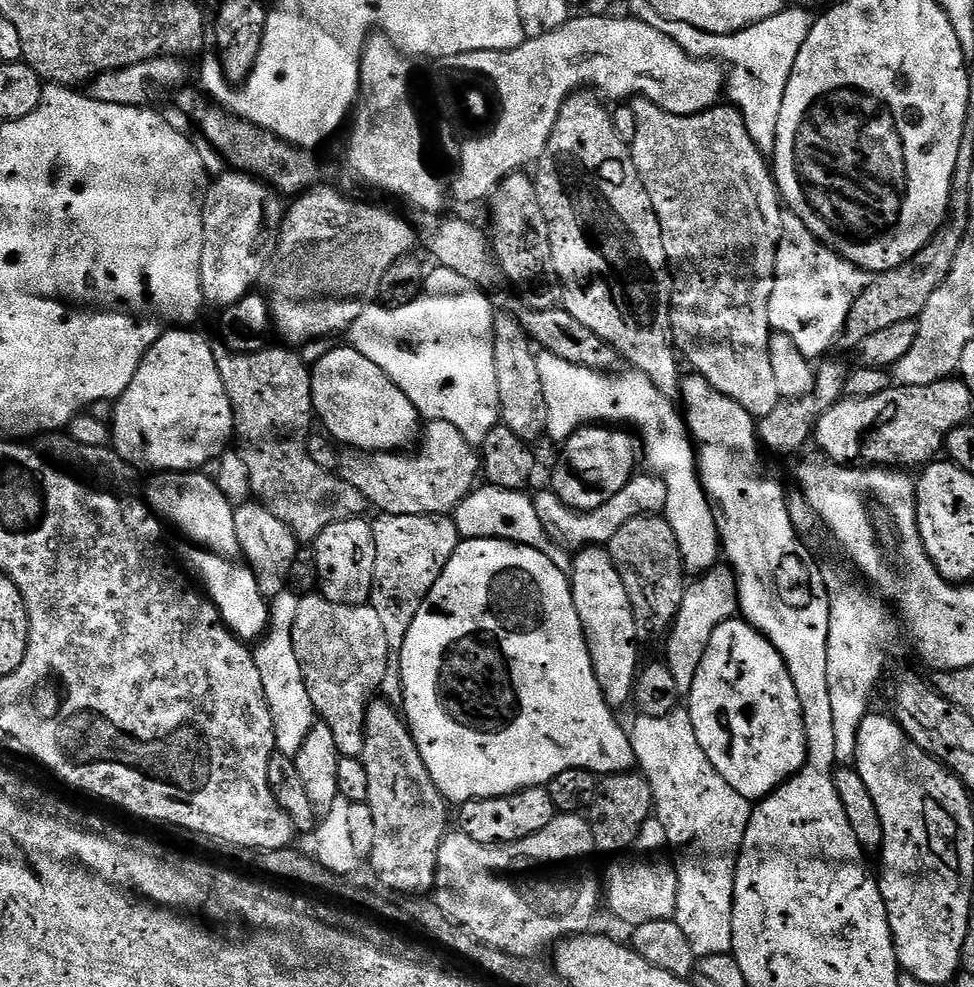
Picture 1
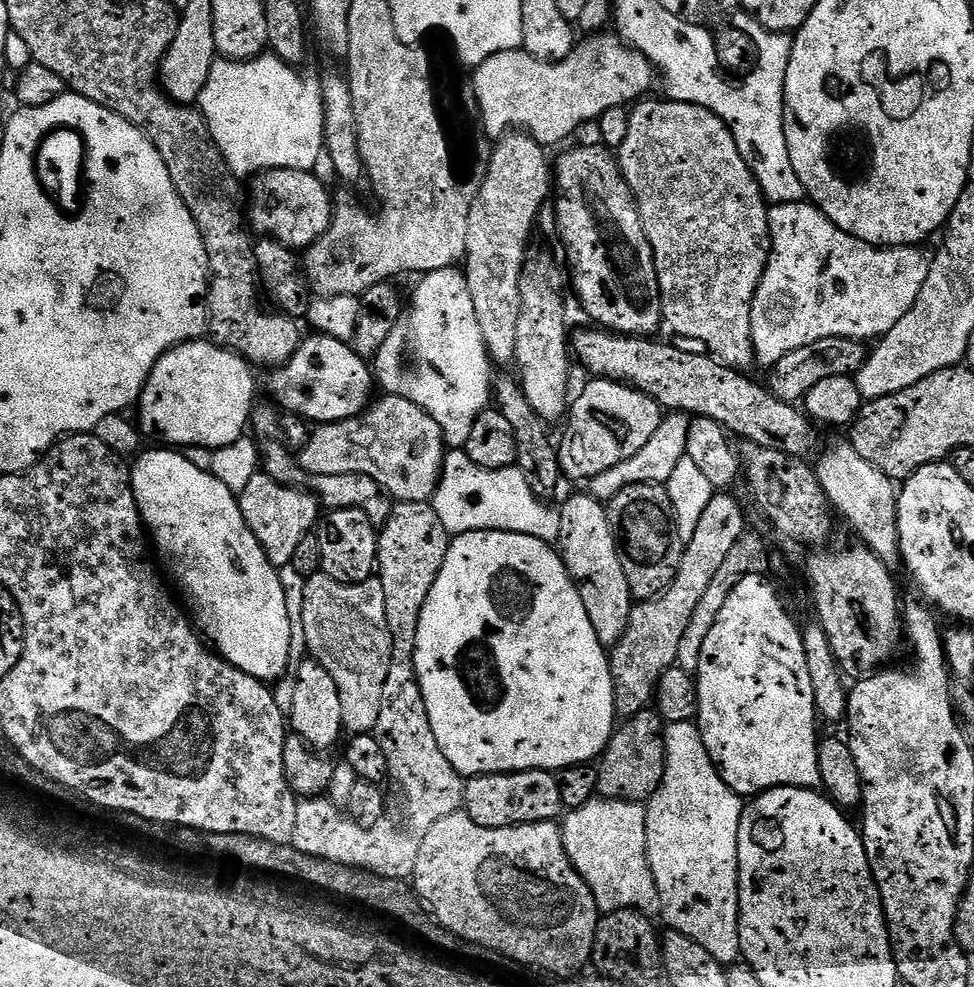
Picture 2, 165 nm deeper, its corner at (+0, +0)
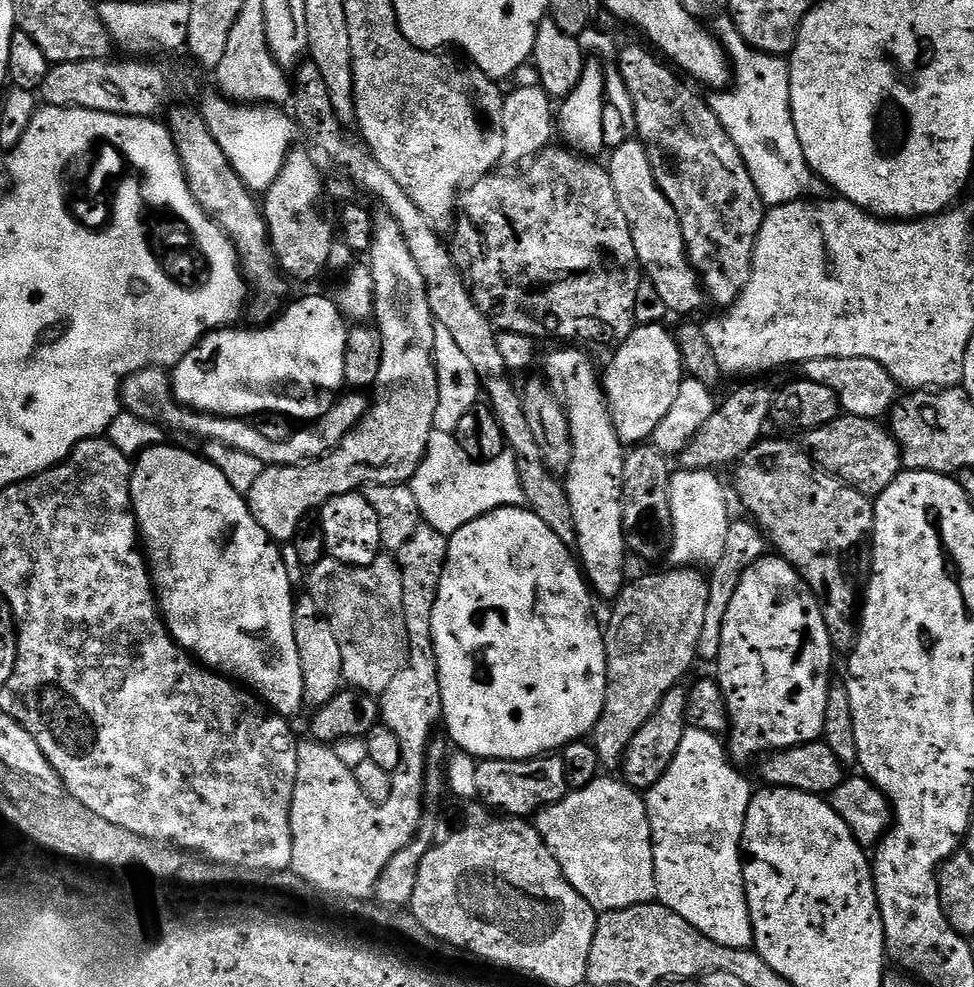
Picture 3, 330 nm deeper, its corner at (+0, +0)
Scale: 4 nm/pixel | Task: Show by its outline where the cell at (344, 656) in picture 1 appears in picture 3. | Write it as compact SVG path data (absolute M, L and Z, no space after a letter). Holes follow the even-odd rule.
M381 554L370 566L350 566L331 558L311 565L306 576L307 595L318 602L324 617L334 626L342 649L345 681L353 689L383 694L408 664L410 638L402 602L402 574L391 555Z

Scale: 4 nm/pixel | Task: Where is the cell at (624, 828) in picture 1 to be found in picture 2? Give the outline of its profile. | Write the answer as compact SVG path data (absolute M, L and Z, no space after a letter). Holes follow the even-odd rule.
M645 710L627 717L612 733L603 756L598 760L597 793L605 800L625 800L644 804L662 786L666 770L664 719L655 710Z

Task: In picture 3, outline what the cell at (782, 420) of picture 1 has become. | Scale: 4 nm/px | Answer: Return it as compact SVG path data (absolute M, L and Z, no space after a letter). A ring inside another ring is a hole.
M672 566L669 567L669 572L652 572L649 576L640 576L636 581L625 583L624 588L616 597L611 605L612 617L609 618L608 624L603 629L604 634L604 649L606 650L606 658L608 659L608 697L604 703L602 714L598 718L595 728L590 733L591 743L596 745L598 750L598 758L601 765L605 769L621 767L626 750L630 746L630 742L634 742L634 734L638 734L638 730L642 730L642 726L646 726L646 722L650 722L652 715L658 710L658 706L662 702L662 698L666 698L669 690L677 687L681 683L680 680L692 668L692 663L697 663L698 657L698 642L702 638L702 626L706 622L706 606L710 602L710 586L708 585L708 576L705 575L699 567L696 566Z

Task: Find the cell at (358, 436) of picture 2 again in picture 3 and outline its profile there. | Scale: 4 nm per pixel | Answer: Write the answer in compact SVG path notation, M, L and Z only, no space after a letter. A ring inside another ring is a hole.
M147 368L141 372L134 373L133 376L128 376L120 390L123 411L137 415L138 418L146 419L152 424L163 426L165 429L170 430L170 428L173 428L174 431L185 432L188 436L197 436L200 442L211 442L213 444L221 444L222 446L230 446L234 450L243 450L244 453L258 458L258 462L262 462L266 466L274 464L278 466L298 466L309 460L317 460L323 456L329 456L342 442L344 435L358 426L358 422L368 413L370 407L369 397L368 400L364 397L367 395L348 395L352 396L347 396L347 394L341 395L326 414L322 414L318 419L297 427L293 431L292 436L286 438L286 442L270 442L257 430L255 423L249 422L247 419L235 416L210 416L207 412L197 412L195 408L187 408L185 404L180 403L177 399L172 389L172 377L163 368Z

